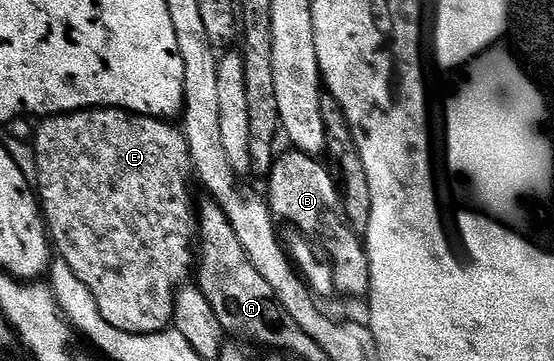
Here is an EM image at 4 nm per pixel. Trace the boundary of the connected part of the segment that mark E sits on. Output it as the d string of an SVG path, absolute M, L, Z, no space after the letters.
M111 106L56 112L41 122L44 123L40 127L37 125L34 130L36 151L34 189L55 253L57 250L64 257L63 265L67 270L74 272L74 276L78 276L78 280L82 280L82 284L90 288L90 296L94 296L98 312L102 312L102 320L106 320L106 324L114 324L114 328L131 334L154 334L157 330L165 329L172 320L172 298L176 294L176 287L181 285L187 279L184 277L187 274L189 277L194 270L194 202L192 206L192 194L188 191L188 181L190 183L193 181L194 171L183 129L176 127L175 130L171 121L162 118L134 114L123 108Z

